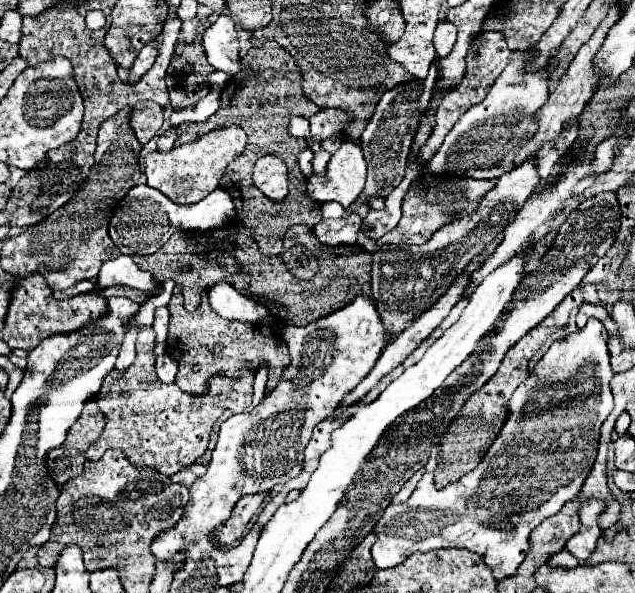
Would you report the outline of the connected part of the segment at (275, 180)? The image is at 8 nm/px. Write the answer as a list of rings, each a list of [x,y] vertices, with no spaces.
[[[265,155],[253,167],[253,181],[271,201],[283,201],[289,193],[287,189],[287,165],[283,159]]]

